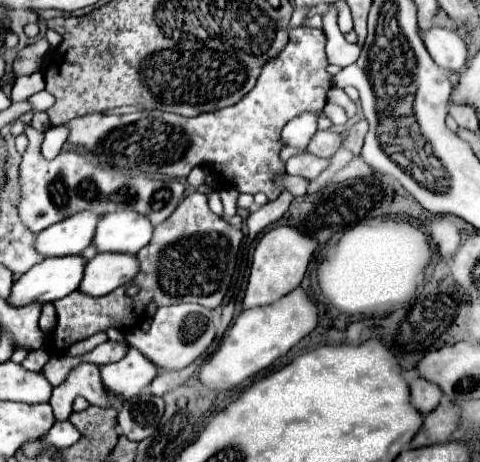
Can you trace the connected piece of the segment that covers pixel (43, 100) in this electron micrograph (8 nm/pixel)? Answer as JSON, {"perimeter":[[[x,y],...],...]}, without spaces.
{"perimeter":[[[42,90],[42,92],[34,94],[34,96],[30,96],[28,102],[32,104],[32,110],[48,110],[54,104],[54,96],[50,92]]]}

